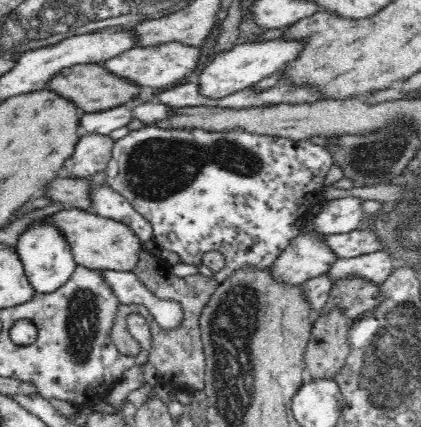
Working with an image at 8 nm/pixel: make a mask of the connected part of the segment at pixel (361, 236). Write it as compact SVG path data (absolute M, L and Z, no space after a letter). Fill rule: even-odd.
M352 230L345 234L322 235L321 241L335 253L335 258L346 259L381 251L381 242L371 232Z

